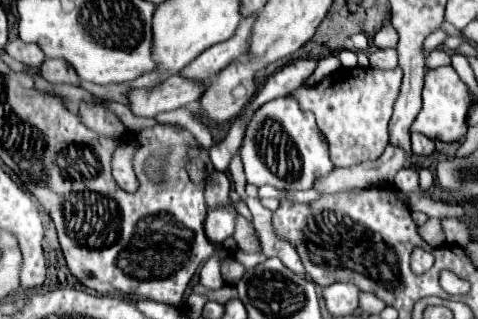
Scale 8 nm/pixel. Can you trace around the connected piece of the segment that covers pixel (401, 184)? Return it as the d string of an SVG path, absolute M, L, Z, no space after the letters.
M404 167L396 173L394 177L394 185L404 191L404 193L410 193L410 191L416 191L418 187L418 173L416 169L410 169L410 167Z

